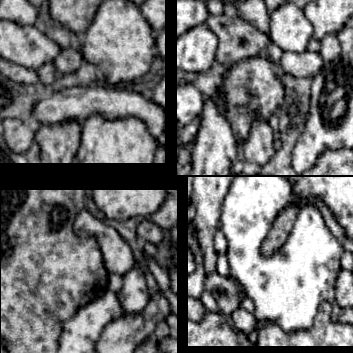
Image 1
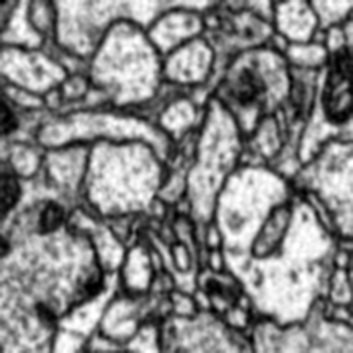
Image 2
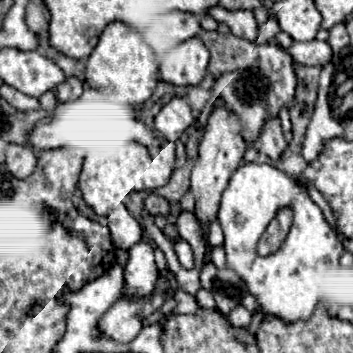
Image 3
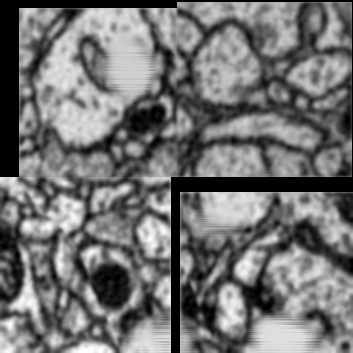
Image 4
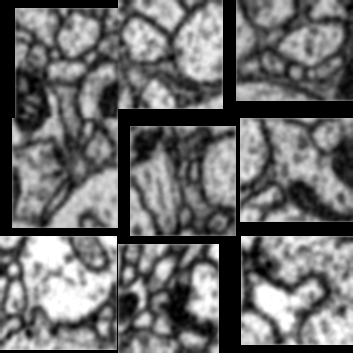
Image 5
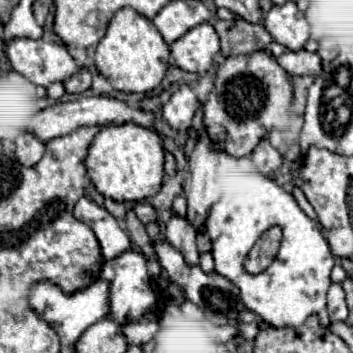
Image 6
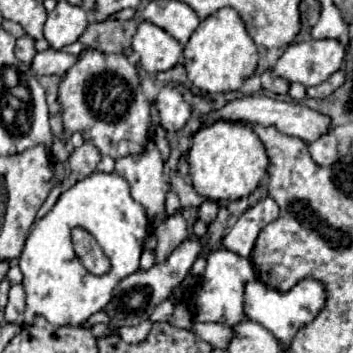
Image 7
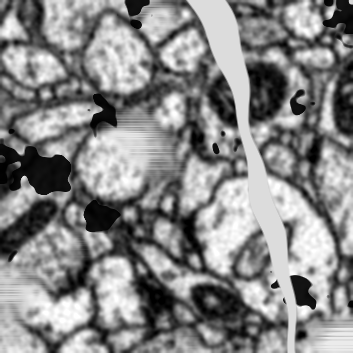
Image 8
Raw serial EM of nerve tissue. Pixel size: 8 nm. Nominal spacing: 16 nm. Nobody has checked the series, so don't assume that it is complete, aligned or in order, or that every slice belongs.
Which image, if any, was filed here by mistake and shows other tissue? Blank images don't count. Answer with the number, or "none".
none

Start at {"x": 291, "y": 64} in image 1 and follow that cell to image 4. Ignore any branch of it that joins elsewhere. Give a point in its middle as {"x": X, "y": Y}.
{"x": 37, "y": 228}

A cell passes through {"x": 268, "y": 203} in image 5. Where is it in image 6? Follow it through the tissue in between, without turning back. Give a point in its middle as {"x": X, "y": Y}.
{"x": 113, "y": 240}

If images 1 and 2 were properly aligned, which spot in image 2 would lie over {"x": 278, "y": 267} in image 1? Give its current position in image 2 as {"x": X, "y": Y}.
{"x": 272, "y": 264}

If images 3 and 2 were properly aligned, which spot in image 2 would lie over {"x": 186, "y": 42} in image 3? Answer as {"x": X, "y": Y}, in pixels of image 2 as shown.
{"x": 190, "y": 41}

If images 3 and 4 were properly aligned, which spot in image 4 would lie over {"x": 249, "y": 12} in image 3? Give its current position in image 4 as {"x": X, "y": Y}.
{"x": 95, "y": 188}

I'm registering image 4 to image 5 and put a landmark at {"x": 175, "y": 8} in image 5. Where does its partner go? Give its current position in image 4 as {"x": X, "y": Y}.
{"x": 192, "y": 30}

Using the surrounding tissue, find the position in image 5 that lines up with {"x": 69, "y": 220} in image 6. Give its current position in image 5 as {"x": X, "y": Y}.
{"x": 287, "y": 206}

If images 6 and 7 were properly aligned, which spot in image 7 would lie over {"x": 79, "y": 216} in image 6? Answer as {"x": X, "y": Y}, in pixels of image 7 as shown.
{"x": 273, "y": 216}

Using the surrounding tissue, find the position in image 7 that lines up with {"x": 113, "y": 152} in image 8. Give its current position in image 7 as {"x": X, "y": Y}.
{"x": 227, "y": 148}

